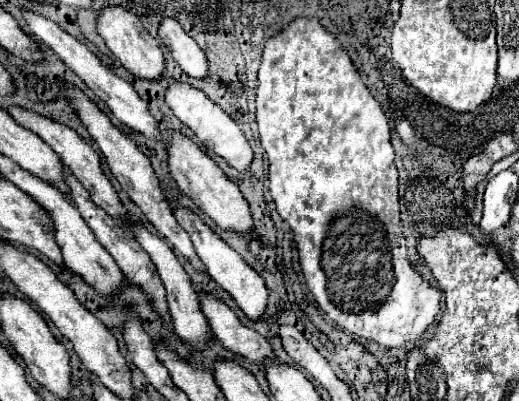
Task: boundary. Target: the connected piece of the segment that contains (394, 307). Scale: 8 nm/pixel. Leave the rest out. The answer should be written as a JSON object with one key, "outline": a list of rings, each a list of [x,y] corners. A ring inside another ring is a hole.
{"outline":[[[296,18],[292,20],[284,30],[274,34],[266,40],[264,52],[262,52],[262,64],[258,70],[258,92],[256,92],[256,124],[260,142],[266,148],[266,154],[270,158],[270,192],[278,206],[278,214],[290,224],[294,232],[294,242],[298,246],[300,254],[300,266],[306,276],[306,286],[314,294],[318,306],[332,318],[342,330],[350,334],[358,334],[366,340],[374,340],[382,346],[394,348],[402,346],[410,340],[420,340],[428,324],[434,322],[438,310],[440,310],[440,290],[432,288],[428,280],[424,280],[412,262],[408,260],[406,240],[402,232],[400,222],[400,208],[398,208],[398,170],[394,166],[394,148],[390,144],[390,128],[388,118],[382,110],[382,106],[376,102],[376,98],[370,94],[366,84],[362,82],[358,70],[354,68],[348,52],[342,48],[342,44],[336,40],[334,34],[330,34],[318,18]]]}

